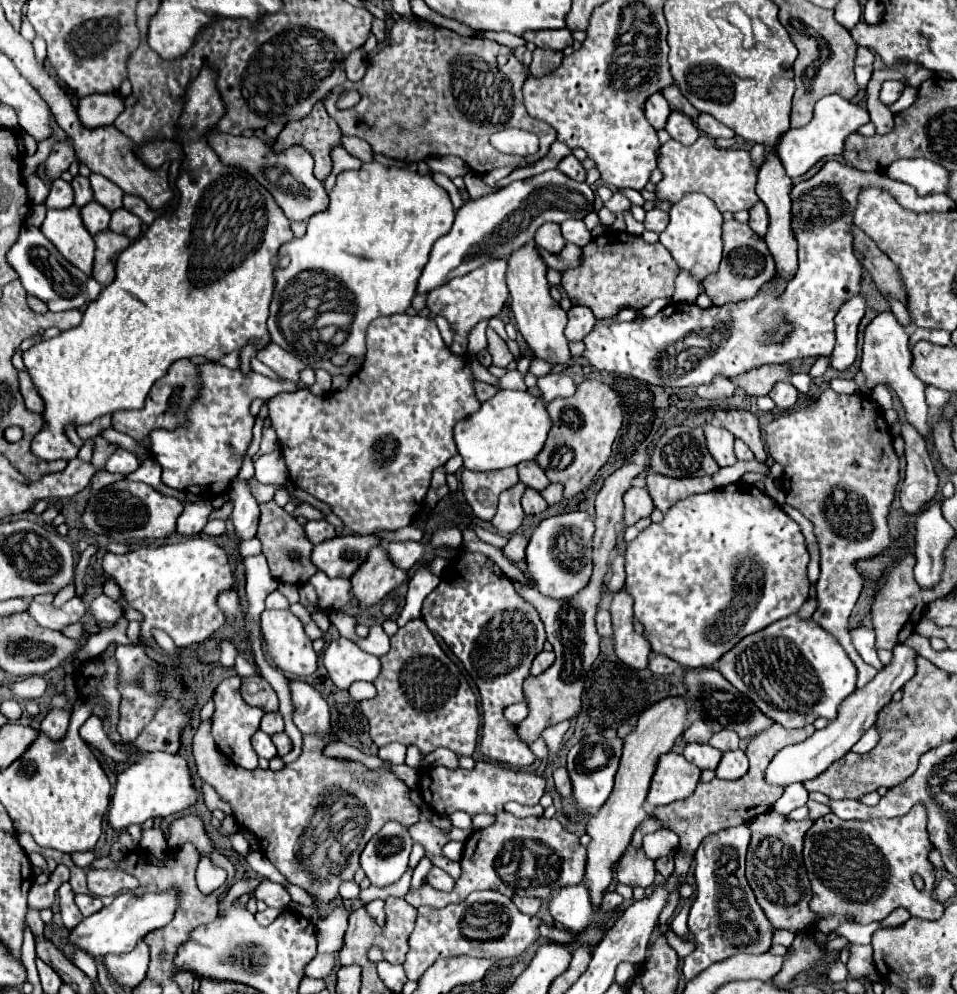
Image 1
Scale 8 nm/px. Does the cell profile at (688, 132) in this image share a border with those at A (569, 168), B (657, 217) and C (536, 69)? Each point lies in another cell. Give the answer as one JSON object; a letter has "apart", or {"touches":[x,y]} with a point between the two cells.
{"A":"apart","B":"apart","C":"apart"}

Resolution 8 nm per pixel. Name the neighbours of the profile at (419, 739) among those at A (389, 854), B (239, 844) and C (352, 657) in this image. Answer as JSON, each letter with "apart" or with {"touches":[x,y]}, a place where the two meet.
{"A":"apart","B":"apart","C":{"touches":[380,670]}}

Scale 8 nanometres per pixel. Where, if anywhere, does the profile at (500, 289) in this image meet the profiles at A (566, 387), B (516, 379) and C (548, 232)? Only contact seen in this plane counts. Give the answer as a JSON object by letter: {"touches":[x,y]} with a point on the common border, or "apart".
{"A":"apart","B":"apart","C":"apart"}

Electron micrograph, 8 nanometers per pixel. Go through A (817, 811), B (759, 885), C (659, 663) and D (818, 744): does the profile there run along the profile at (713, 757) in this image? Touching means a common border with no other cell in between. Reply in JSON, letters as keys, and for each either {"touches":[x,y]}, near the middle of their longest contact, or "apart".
{"A":"apart","B":"apart","C":"apart","D":"apart"}

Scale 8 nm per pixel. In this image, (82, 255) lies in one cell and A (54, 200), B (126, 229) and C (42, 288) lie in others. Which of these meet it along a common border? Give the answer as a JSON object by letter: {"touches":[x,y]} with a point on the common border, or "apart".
{"A":{"touches":[59,208]},"B":"apart","C":{"touches":[62,254]}}

